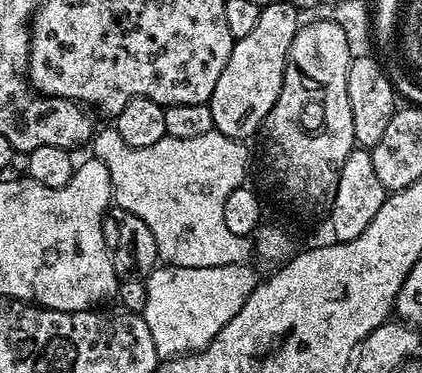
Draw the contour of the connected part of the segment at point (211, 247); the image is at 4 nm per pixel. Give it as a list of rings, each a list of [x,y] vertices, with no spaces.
[[[107,125],[104,131],[103,128],[96,130],[93,136],[94,158],[102,161],[105,169],[109,169],[111,197],[114,206],[120,211],[133,213],[133,217],[141,217],[141,221],[145,221],[145,225],[149,225],[149,229],[153,233],[153,241],[157,241],[157,253],[164,264],[172,267],[192,267],[193,269],[209,269],[213,265],[233,265],[234,263],[243,265],[250,260],[247,258],[252,258],[252,240],[248,237],[237,237],[237,233],[229,233],[229,228],[225,226],[225,201],[229,197],[229,193],[233,193],[233,189],[244,186],[246,180],[243,178],[247,175],[247,146],[246,142],[225,137],[217,130],[204,133],[202,137],[169,137],[166,135],[161,141],[144,147],[125,145],[125,141],[121,141],[121,133],[117,133],[114,126],[111,125]]]

